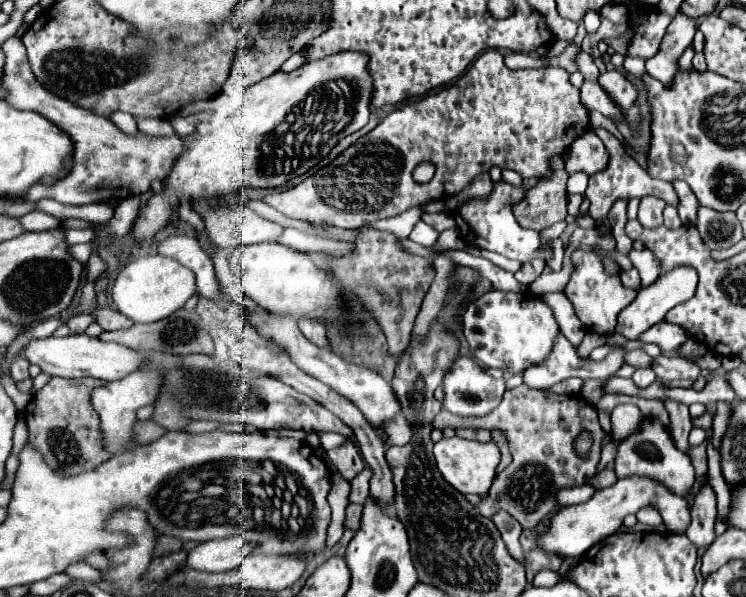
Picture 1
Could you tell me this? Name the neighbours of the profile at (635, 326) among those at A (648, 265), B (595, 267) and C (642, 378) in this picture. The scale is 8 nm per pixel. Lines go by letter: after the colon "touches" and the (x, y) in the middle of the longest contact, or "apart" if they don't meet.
A: touches (651, 283)
B: touches (621, 311)
C: apart

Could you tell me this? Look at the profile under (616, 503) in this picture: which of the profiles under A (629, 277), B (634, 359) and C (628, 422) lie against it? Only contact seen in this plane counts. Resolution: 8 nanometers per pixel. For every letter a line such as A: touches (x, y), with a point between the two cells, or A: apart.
A: apart
B: apart
C: apart

